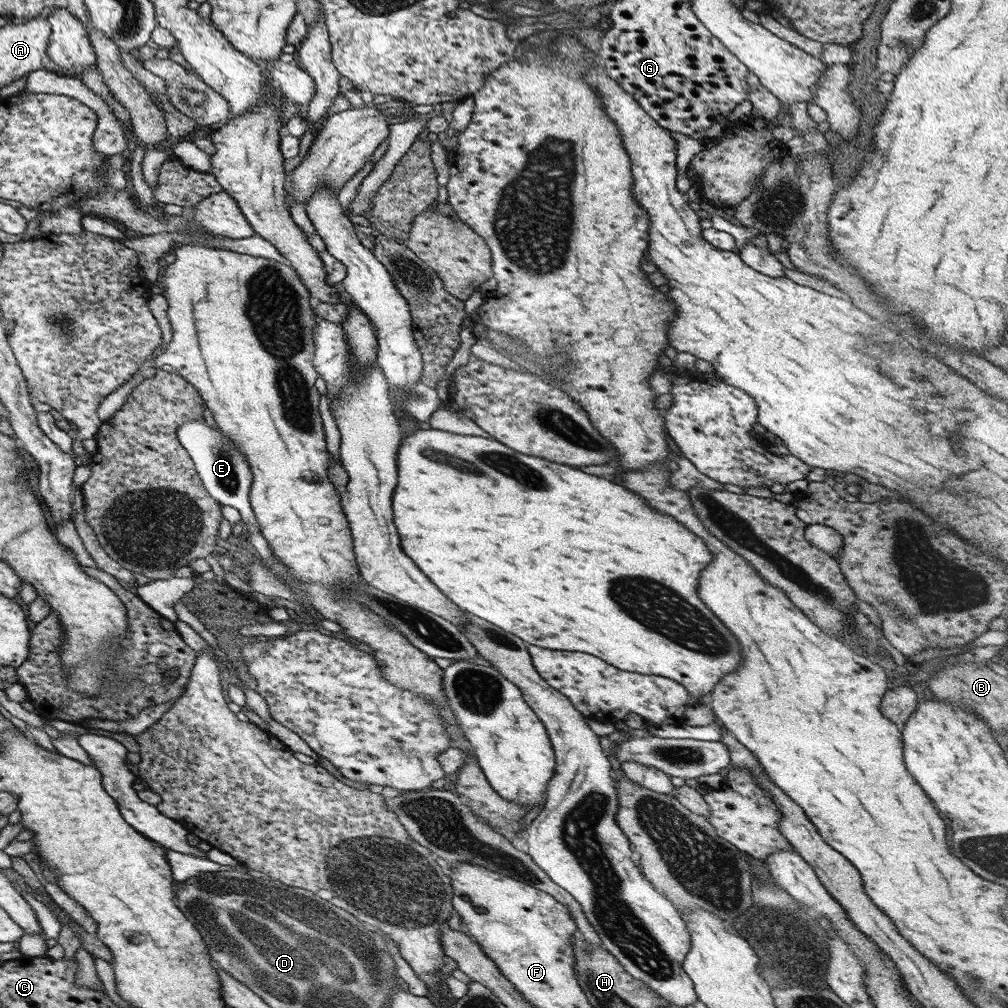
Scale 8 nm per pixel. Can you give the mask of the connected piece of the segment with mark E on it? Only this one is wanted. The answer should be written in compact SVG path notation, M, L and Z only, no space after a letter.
M187 420L183 422L175 429L175 435L179 445L187 452L187 456L194 463L197 476L209 496L221 505L232 506L235 510L238 510L241 521L247 525L247 530L249 530L249 542L258 552L263 564L269 567L278 577L289 578L289 575L287 575L289 574L289 569L271 555L271 549L269 549L263 535L259 533L259 526L251 511L251 505L249 505L251 469L249 469L249 463L247 463L244 454L234 446L234 442L229 437L225 437L219 431L219 427L215 428L213 426L211 428L204 420Z

